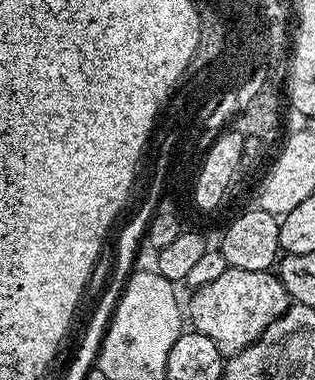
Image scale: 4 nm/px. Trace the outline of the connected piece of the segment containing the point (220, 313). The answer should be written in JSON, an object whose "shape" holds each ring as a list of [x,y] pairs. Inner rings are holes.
{"shape":[[[228,268],[217,280],[198,287],[192,294],[195,295],[191,303],[185,306],[190,329],[201,336],[209,336],[225,356],[237,354],[250,342],[258,340],[261,332],[280,318],[293,302],[278,273],[271,270],[245,272],[241,268]]]}

